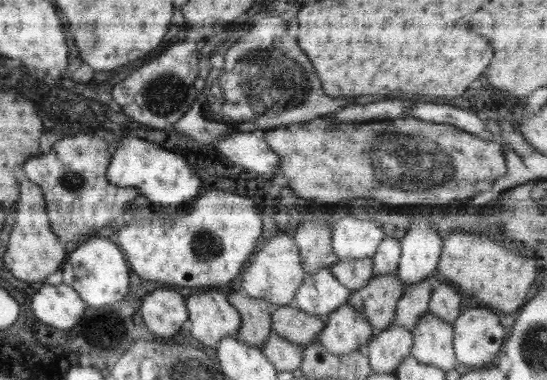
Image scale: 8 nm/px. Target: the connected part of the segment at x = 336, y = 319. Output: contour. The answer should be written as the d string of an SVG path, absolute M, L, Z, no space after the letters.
M348 303L335 309L324 320L325 327L316 340L329 354L344 356L360 351L375 335L365 315L353 311L353 307Z

